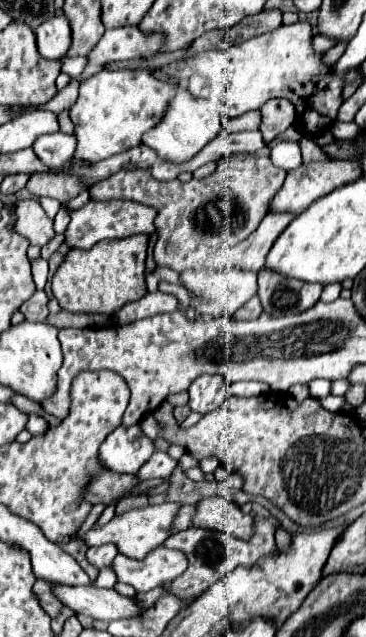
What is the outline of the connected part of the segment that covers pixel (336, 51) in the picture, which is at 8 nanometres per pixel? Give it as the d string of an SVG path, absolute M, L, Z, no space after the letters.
M343 42L343 44L337 44L337 46L333 46L331 50L327 50L327 52L323 54L323 60L321 60L323 66L333 66L333 64L341 58L341 54L345 52L345 46L347 46L347 44Z

